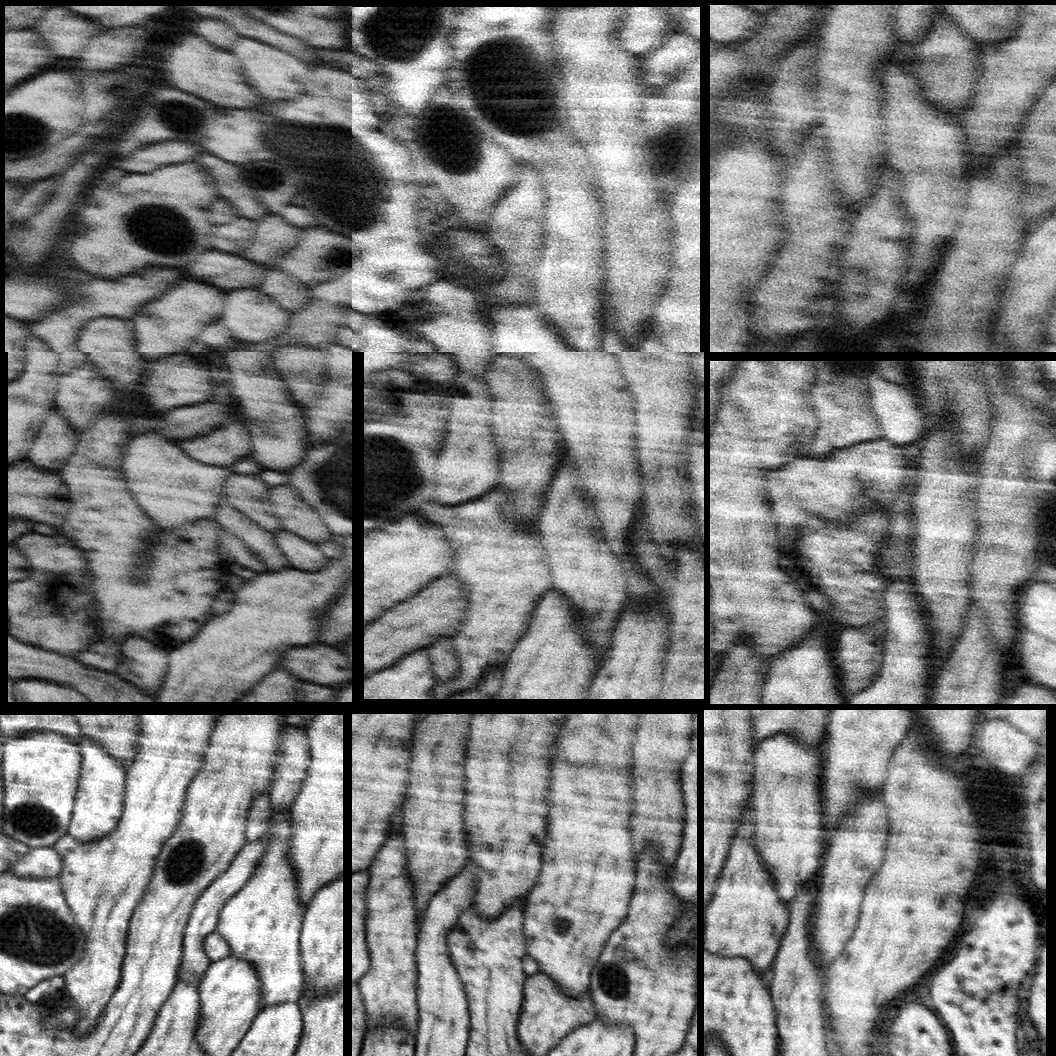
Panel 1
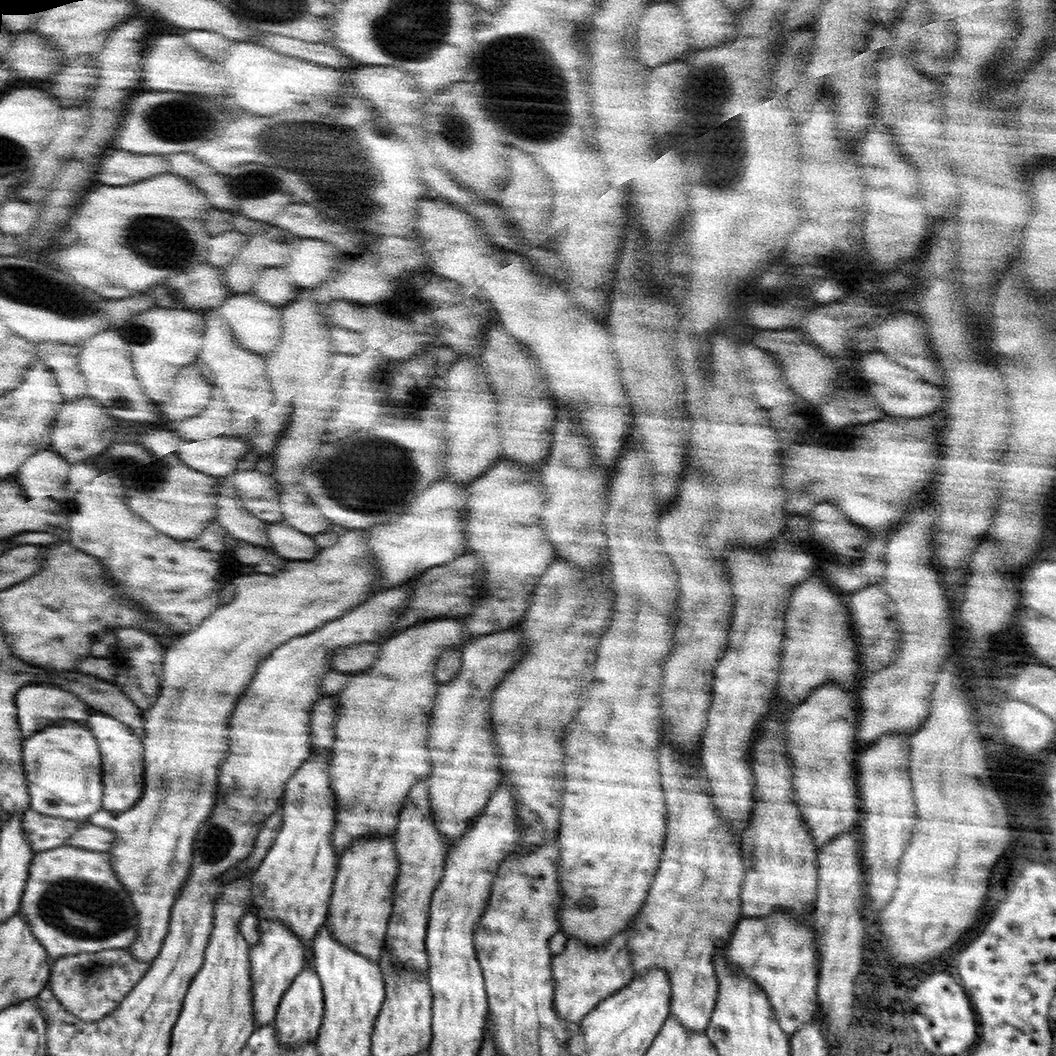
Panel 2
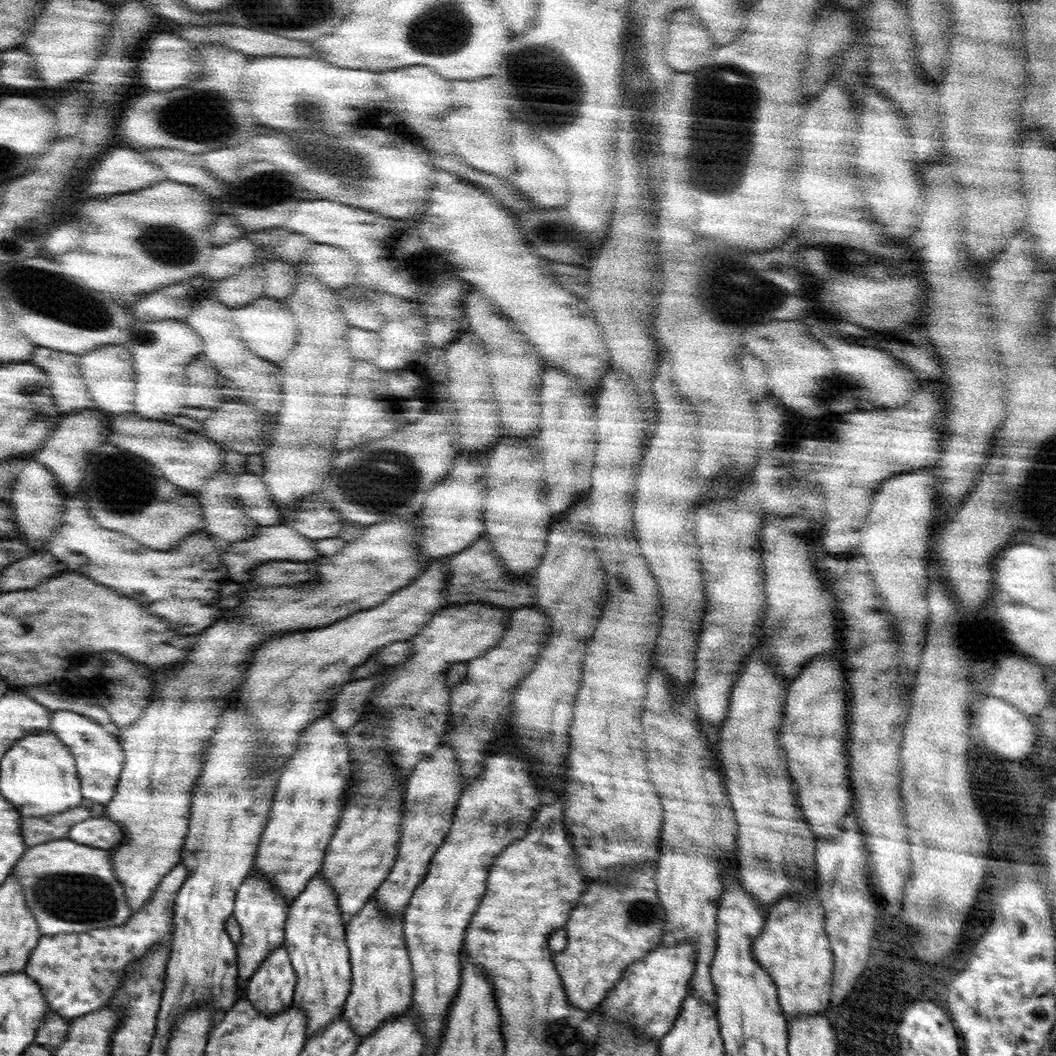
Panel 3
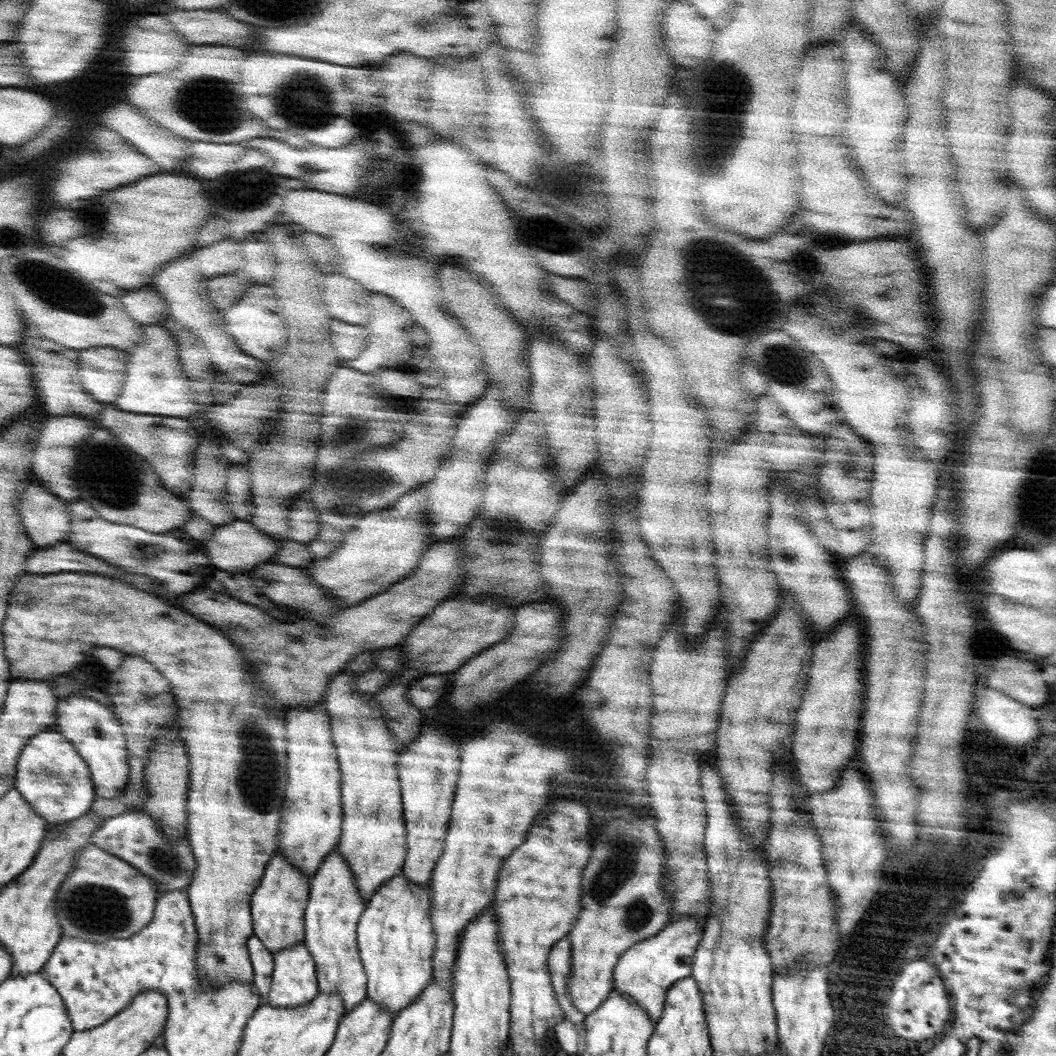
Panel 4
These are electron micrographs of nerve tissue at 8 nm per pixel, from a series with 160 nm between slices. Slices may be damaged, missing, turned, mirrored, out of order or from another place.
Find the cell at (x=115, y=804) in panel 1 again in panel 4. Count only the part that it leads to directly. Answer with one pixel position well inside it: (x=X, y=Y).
(x=94, y=729)

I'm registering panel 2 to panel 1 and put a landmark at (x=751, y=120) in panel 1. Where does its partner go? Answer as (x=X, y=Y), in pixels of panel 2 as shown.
(x=757, y=126)

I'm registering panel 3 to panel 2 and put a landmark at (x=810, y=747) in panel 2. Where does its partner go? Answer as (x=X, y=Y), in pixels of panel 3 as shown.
(x=795, y=758)

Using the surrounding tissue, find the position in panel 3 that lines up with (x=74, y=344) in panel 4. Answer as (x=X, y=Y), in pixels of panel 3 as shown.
(x=73, y=352)

